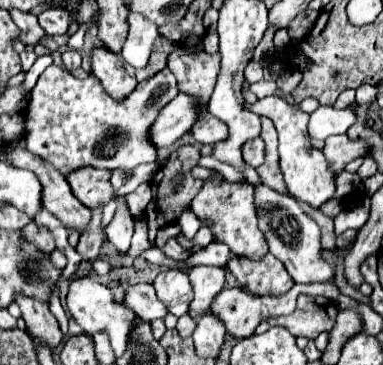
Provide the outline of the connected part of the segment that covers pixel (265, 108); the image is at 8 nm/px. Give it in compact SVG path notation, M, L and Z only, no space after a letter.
M282 96L262 98L256 104L250 104L246 108L256 112L256 114L268 116L274 123L276 130L278 130L278 138L280 138L280 146L278 146L280 170L284 174L288 192L292 196L296 196L298 200L308 202L312 208L318 208L326 200L330 200L334 196L334 190L336 190L336 184L334 184L336 178L334 178L332 170L328 168L328 162L326 162L324 154L310 144L310 136L308 136L308 130L306 130L310 116L306 112L302 112L298 106L288 104Z

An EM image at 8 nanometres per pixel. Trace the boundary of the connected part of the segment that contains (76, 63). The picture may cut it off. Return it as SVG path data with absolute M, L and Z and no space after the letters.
M66 50L66 52L62 52L62 62L64 62L64 68L66 68L68 72L80 68L80 64L82 64L80 52L76 52L76 50Z

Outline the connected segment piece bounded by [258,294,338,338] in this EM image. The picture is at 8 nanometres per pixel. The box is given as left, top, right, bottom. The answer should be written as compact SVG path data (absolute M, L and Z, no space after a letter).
M298 296L298 306L290 316L270 318L260 324L258 332L266 332L272 326L284 326L294 336L316 338L324 330L332 330L336 322L338 308L324 296Z

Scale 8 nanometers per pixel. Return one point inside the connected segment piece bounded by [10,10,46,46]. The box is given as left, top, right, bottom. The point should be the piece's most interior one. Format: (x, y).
(30, 32)

